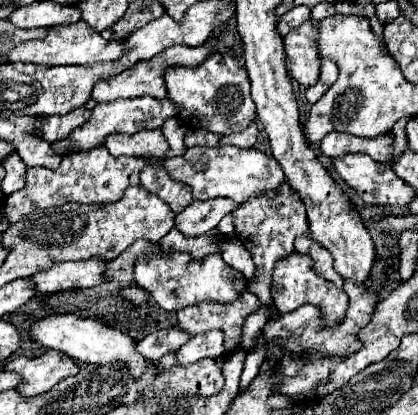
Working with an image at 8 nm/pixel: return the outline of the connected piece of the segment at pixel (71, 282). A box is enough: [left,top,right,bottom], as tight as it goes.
[28,260,104,294]

